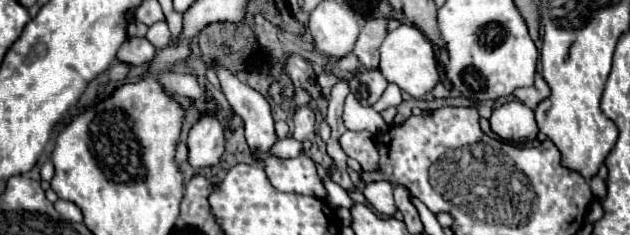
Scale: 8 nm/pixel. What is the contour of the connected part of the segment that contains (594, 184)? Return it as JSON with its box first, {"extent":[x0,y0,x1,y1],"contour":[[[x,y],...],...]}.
{"extent":[590,175,606,201],"contour":[[[596,175],[590,180],[590,187],[595,199],[602,201],[605,198],[606,185],[599,176]]]}

